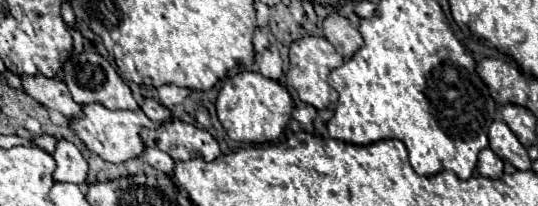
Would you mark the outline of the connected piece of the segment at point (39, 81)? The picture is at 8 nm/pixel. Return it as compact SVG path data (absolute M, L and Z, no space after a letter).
M21 74L21 84L25 94L29 94L33 100L37 100L39 104L59 110L65 118L73 118L73 114L77 114L77 110L81 110L81 106L77 102L73 102L65 82L61 80L49 80L41 74L37 76L27 76Z

